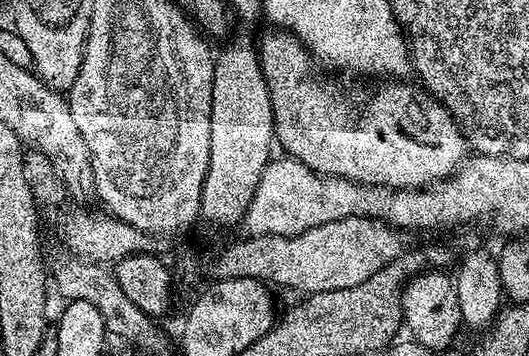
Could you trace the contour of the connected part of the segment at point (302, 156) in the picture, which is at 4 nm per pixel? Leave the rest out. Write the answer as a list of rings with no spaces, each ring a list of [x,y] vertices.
[[[268,30],[261,40],[258,40],[258,55],[260,57],[260,69],[266,78],[266,86],[270,90],[270,102],[272,103],[272,131],[277,145],[285,148],[291,159],[302,162],[311,172],[318,172],[321,176],[336,176],[340,180],[353,180],[355,184],[377,184],[383,188],[427,188],[428,185],[444,180],[451,176],[461,164],[465,163],[470,152],[470,145],[464,139],[464,131],[456,123],[456,119],[440,105],[438,100],[429,98],[423,91],[415,92],[408,82],[384,82],[380,89],[373,94],[372,100],[368,100],[359,108],[356,104],[348,104],[348,100],[336,88],[327,88],[322,81],[316,77],[312,69],[313,57],[307,48],[296,39],[295,36],[283,30]]]

